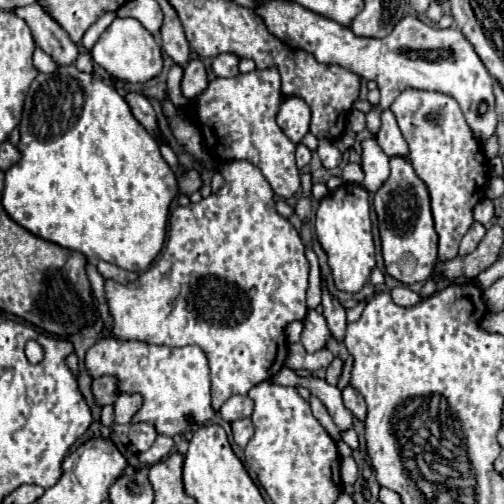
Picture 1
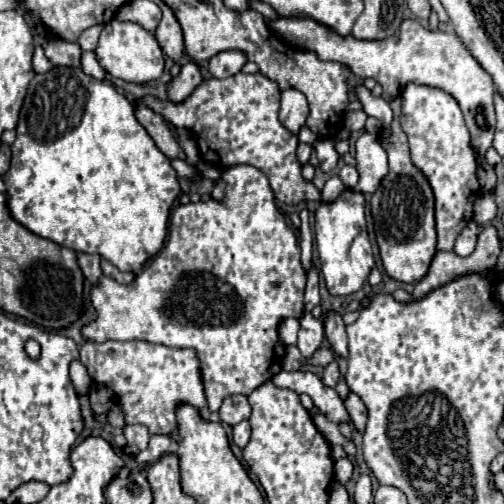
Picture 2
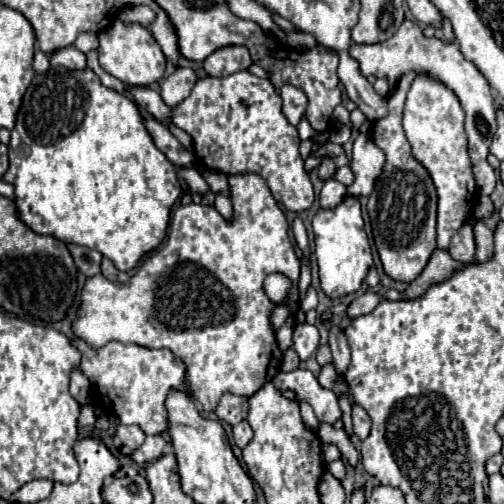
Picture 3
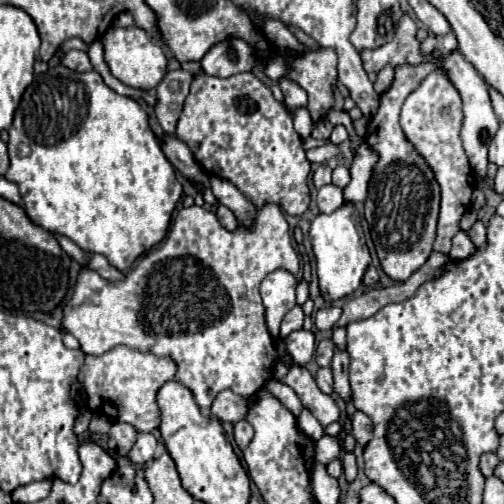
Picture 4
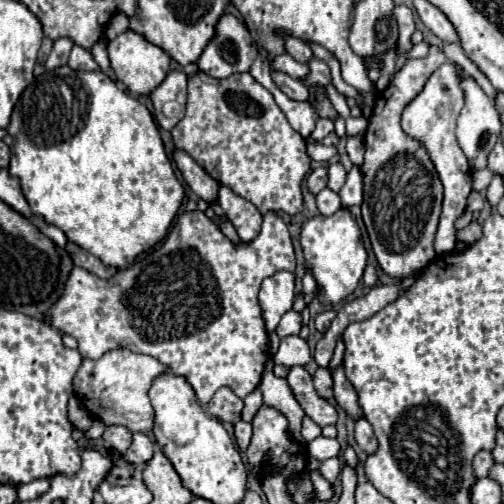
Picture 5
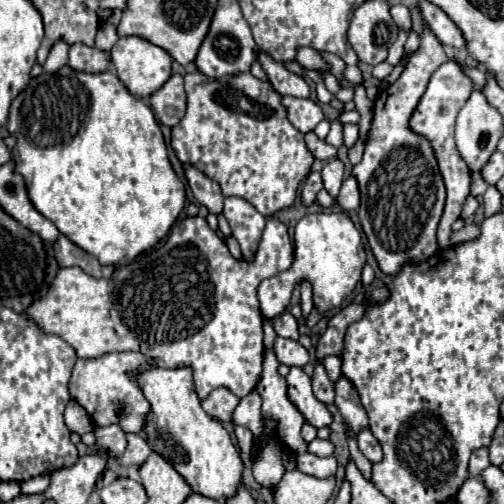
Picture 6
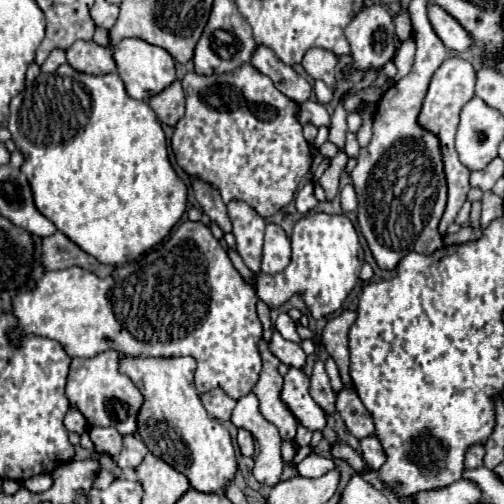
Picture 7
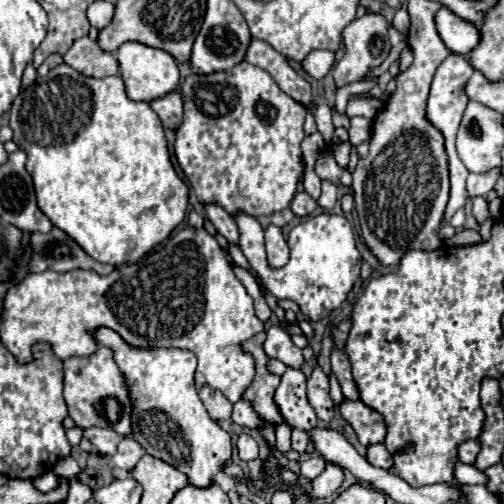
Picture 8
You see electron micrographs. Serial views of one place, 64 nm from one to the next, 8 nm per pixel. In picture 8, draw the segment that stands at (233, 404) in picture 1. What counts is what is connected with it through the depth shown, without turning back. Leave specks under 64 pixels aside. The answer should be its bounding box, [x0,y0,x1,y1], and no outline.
[198,388,232,420]

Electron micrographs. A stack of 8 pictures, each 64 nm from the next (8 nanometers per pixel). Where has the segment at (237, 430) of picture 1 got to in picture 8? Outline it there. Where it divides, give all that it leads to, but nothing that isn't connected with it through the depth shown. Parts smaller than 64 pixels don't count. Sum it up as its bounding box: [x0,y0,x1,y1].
[236,434,258,462]

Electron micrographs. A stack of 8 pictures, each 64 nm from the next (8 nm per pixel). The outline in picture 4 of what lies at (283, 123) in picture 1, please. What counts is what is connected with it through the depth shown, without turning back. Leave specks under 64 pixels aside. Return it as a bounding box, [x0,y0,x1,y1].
[278,78,308,108]

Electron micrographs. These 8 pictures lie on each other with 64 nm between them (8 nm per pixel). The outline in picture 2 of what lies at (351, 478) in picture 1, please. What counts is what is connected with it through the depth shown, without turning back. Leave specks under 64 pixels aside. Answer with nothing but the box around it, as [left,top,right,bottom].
[336,458,352,484]

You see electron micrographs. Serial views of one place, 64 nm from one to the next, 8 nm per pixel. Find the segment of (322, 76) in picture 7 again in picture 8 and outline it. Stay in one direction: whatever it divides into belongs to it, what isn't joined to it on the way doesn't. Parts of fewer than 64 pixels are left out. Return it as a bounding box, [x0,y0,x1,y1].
[302,50,334,78]

